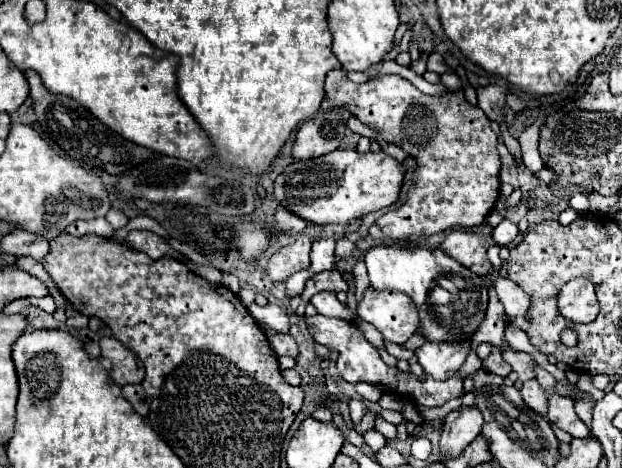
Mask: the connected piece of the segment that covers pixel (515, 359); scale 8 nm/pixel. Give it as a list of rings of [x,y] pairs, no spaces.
[[[504,343],[502,357],[504,357],[506,363],[512,365],[512,371],[518,375],[520,381],[526,381],[526,379],[534,377],[534,375],[532,375],[532,367],[534,367],[534,359],[532,359],[532,355],[528,355],[528,353],[520,353],[520,351],[512,351],[512,349],[508,347],[508,343]]]

